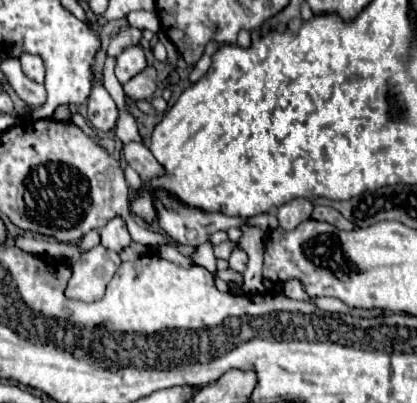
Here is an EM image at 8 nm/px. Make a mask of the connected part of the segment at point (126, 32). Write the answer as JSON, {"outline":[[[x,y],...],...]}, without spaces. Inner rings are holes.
{"outline":[[[123,26],[123,28],[119,30],[119,34],[111,40],[111,46],[109,46],[107,54],[109,54],[109,56],[119,56],[125,48],[139,46],[141,36],[143,36],[143,34],[141,34],[141,30],[133,28],[133,26]],[[113,46],[115,46],[115,48],[113,48]]]}

